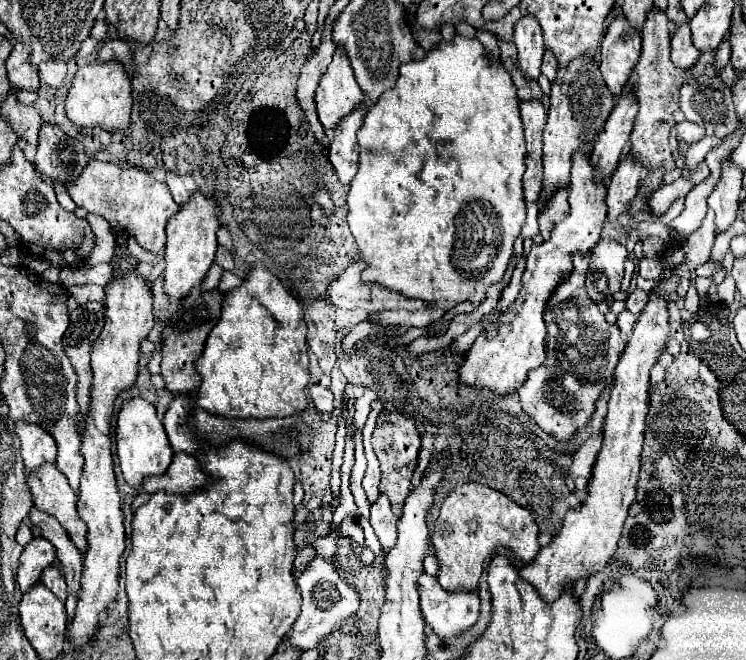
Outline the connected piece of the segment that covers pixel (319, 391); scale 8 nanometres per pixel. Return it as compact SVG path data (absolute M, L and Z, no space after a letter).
M312 384L308 388L310 392L310 400L312 404L316 406L318 414L324 414L324 412L332 412L334 410L334 404L332 404L332 392L320 384Z

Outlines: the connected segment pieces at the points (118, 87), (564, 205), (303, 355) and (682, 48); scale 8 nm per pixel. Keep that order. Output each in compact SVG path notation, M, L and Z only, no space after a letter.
M116 60L102 62L102 64L86 64L80 66L72 88L66 98L66 114L78 128L96 128L102 126L108 132L126 130L130 126L130 110L132 110L132 96L130 96L130 76L124 66Z
M558 188L538 212L540 234L544 240L548 240L552 224L556 224L556 220L562 220L566 214L568 214L568 192L566 188Z
M262 262L252 264L242 286L224 294L220 320L210 330L196 370L202 376L196 404L214 416L286 418L306 408L304 390L310 372L304 312L294 294Z
M682 24L674 34L672 34L672 40L670 40L670 50L672 50L672 62L676 68L690 68L696 64L698 56L700 56L700 50L694 46L692 42L692 32L690 32L690 26L688 24Z

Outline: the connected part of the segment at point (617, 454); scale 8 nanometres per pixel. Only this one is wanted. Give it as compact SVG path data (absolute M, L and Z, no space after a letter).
M668 278L656 284L650 292L650 300L640 312L634 332L620 356L614 370L614 388L608 400L608 416L604 422L604 442L598 452L596 466L592 468L592 482L586 488L586 498L580 508L568 510L560 532L546 548L540 548L536 560L520 570L520 576L536 586L546 602L554 602L568 582L576 582L580 576L592 576L608 564L616 552L616 542L622 534L628 508L636 496L636 482L640 470L640 452L644 440L644 426L650 400L650 368L658 360L660 350L668 338L668 310L666 294L676 292L678 278Z

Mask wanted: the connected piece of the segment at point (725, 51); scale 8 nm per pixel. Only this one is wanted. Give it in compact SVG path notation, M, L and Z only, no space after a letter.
M722 42L720 48L718 48L718 52L716 52L716 64L714 66L718 70L722 70L728 64L730 64L730 44L728 42Z

